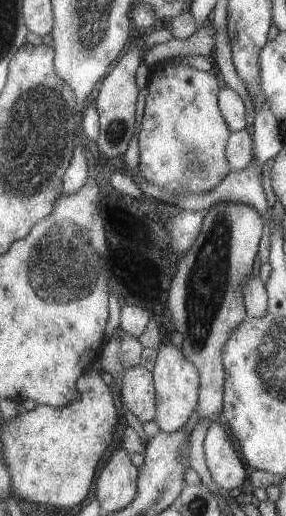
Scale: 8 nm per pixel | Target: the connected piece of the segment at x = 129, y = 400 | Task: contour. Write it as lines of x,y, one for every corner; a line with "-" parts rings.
142,366
127,369
120,394
123,404
141,422
155,420
158,401
153,371

